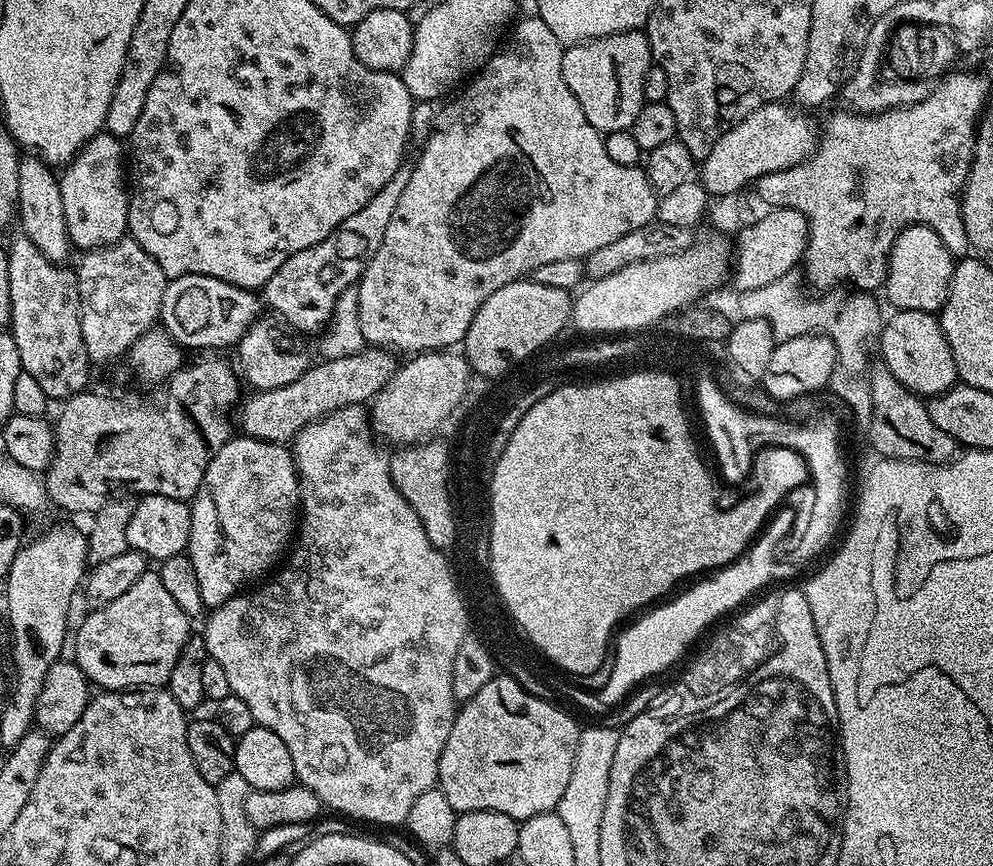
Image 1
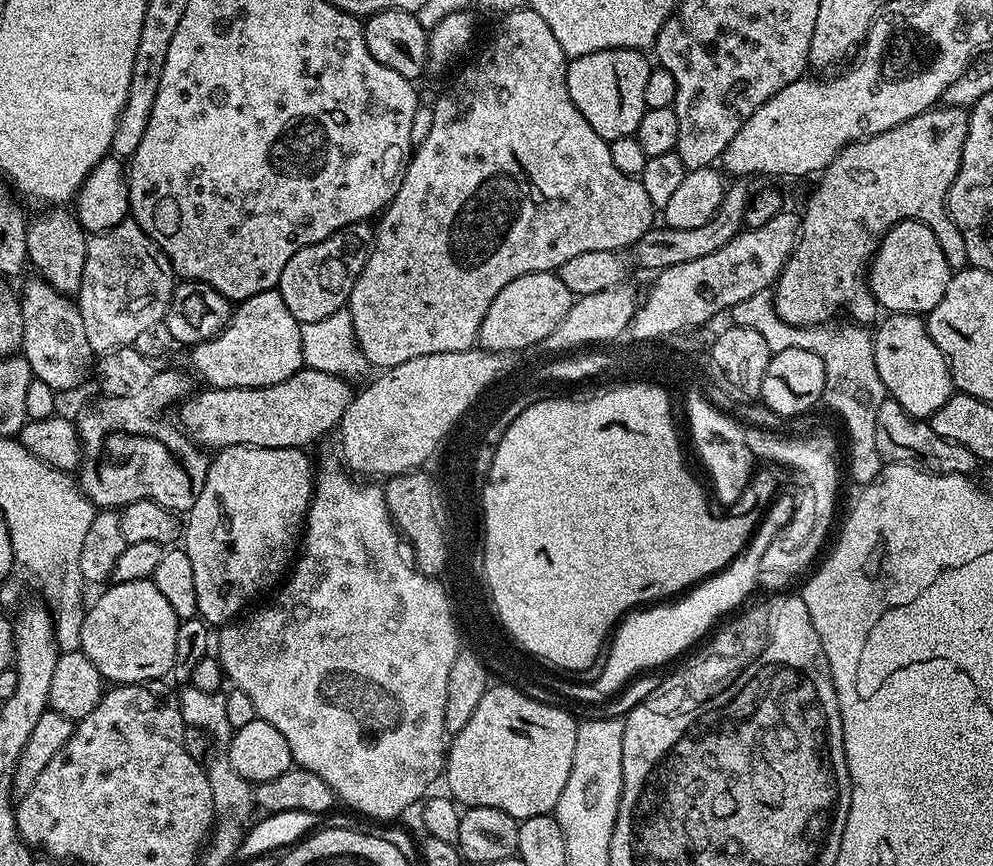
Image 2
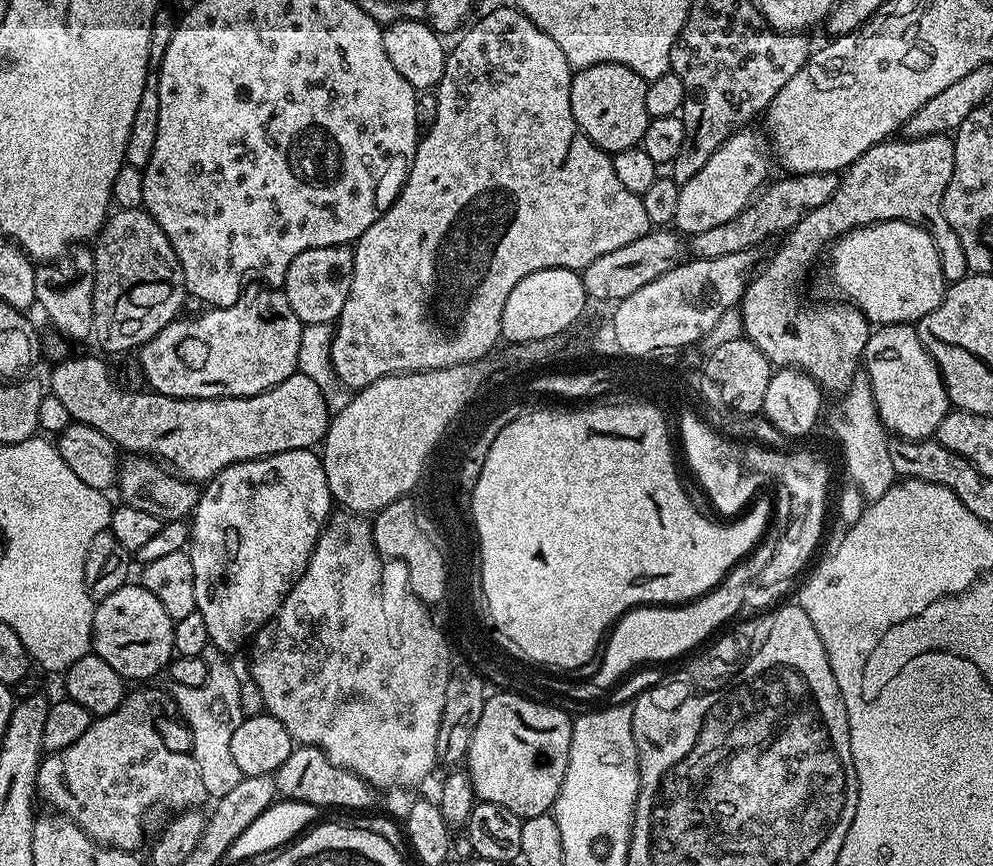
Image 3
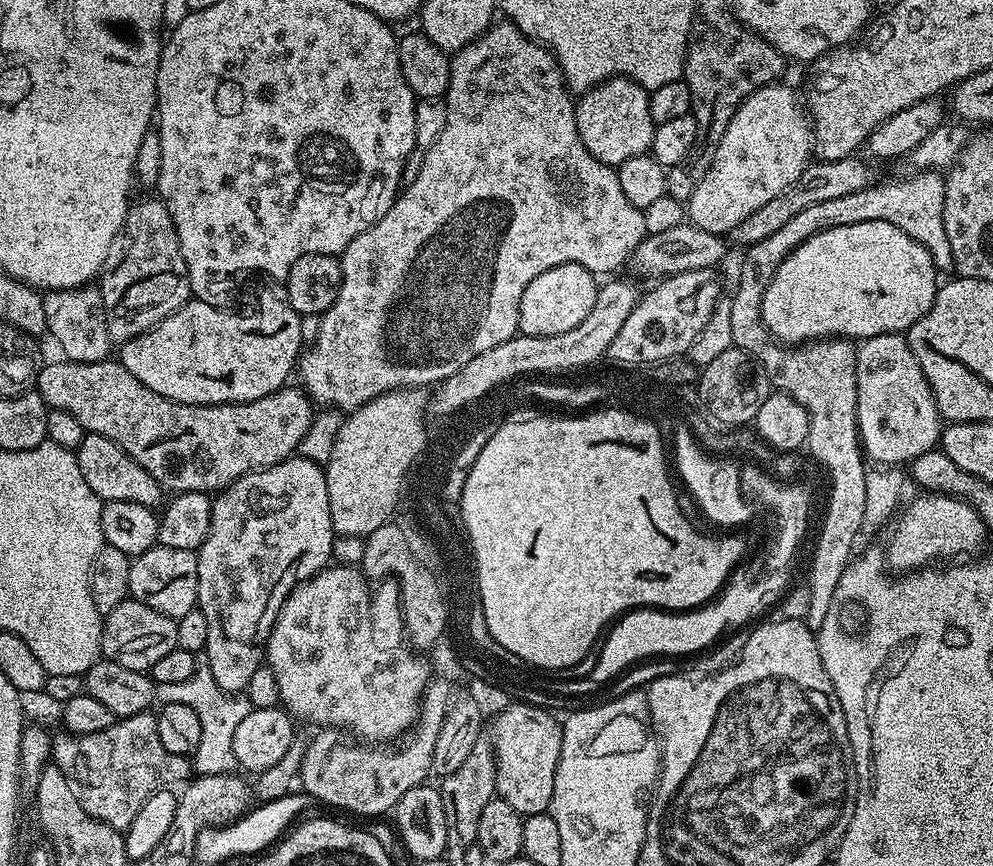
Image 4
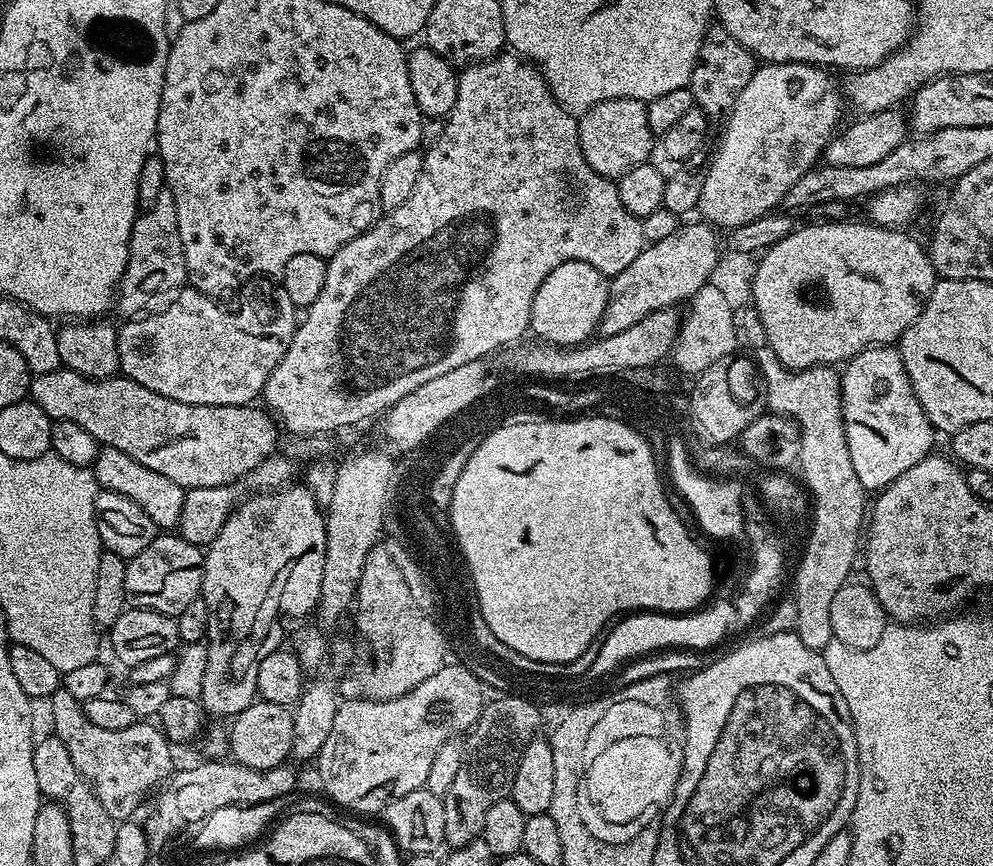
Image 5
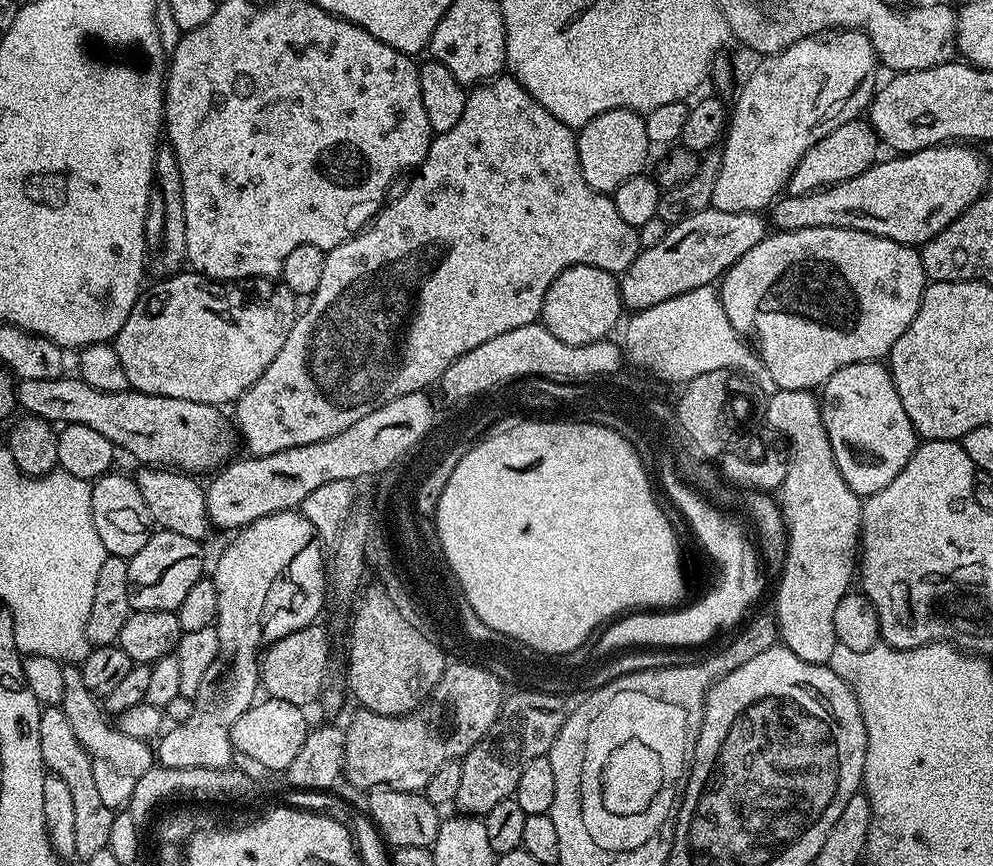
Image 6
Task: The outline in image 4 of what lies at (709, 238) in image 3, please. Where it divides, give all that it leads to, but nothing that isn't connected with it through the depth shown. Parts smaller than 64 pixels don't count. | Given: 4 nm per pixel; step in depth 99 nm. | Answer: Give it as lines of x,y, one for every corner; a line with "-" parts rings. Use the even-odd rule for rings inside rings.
853,154
841,160
817,159
809,163
808,169
798,178
798,182
794,182
794,186
782,190
778,198
770,198
766,206
754,210
746,222
738,222
738,226
730,233
731,239
736,239
740,246
762,242
762,238
774,234
784,223
790,222
790,218
802,214
810,206
830,202
830,198
846,198
846,194
858,194
858,190
869,188
874,182
872,168
867,164
867,159
859,160
858,157
859,155

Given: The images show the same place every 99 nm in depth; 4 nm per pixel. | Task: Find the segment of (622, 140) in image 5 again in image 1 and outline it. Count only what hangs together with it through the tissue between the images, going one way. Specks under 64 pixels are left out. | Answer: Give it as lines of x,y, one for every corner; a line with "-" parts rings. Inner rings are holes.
643,31
615,32
609,36
599,36
596,40
586,40
579,44
565,47
562,58
562,78
566,78
566,86
578,98
578,106
582,106
582,114
594,126
597,132
627,132
632,127
634,118
638,118
638,110
644,103
644,83
646,70
654,63
652,48
648,45
647,35

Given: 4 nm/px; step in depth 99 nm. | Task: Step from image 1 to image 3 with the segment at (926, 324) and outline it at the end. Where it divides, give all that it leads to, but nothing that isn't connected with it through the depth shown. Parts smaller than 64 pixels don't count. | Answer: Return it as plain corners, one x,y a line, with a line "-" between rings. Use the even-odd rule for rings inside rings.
881,324
869,335
866,350
862,357
862,368
868,377
876,413
880,415
880,423
889,433
895,434
902,440
927,440
935,437
942,418
950,411
948,395
940,368
934,358
922,346
920,335
910,324

